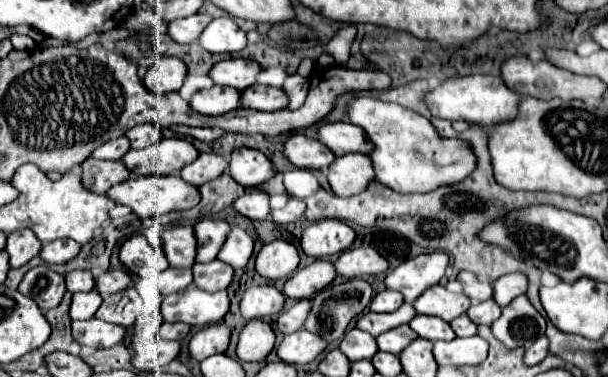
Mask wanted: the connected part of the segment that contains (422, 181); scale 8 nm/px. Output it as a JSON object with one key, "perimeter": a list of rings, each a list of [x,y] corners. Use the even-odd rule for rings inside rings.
{"perimeter":[[[358,97],[350,101],[346,117],[350,123],[360,125],[374,145],[368,157],[374,165],[376,181],[398,193],[426,193],[440,185],[452,185],[468,177],[476,165],[476,159],[472,157],[466,141],[444,141],[436,137],[436,129],[432,129],[432,123],[426,117],[420,117],[418,113],[408,111],[396,103]]]}

